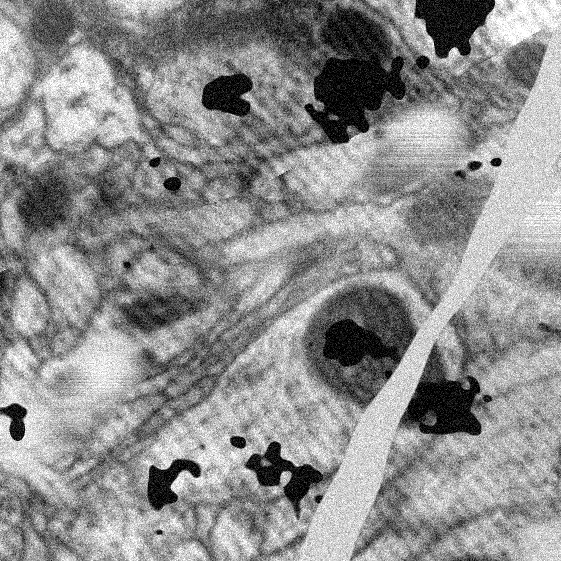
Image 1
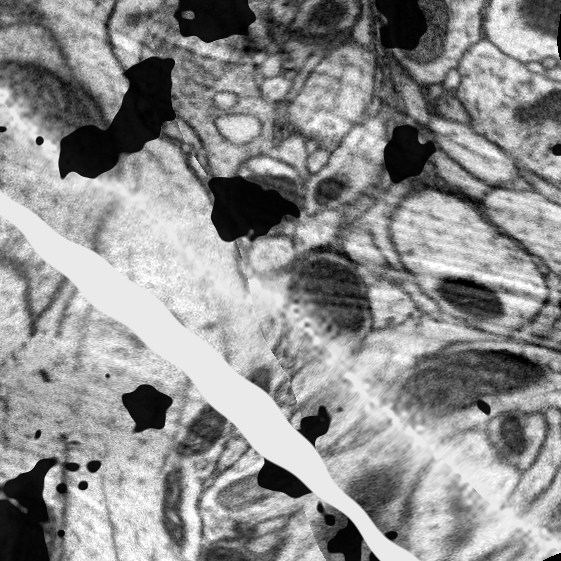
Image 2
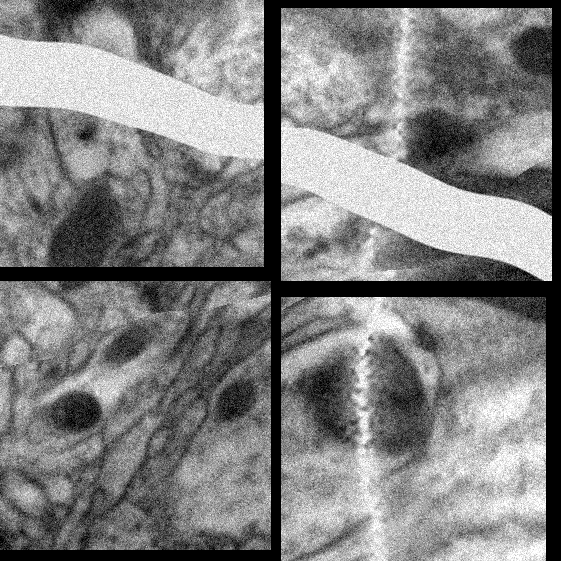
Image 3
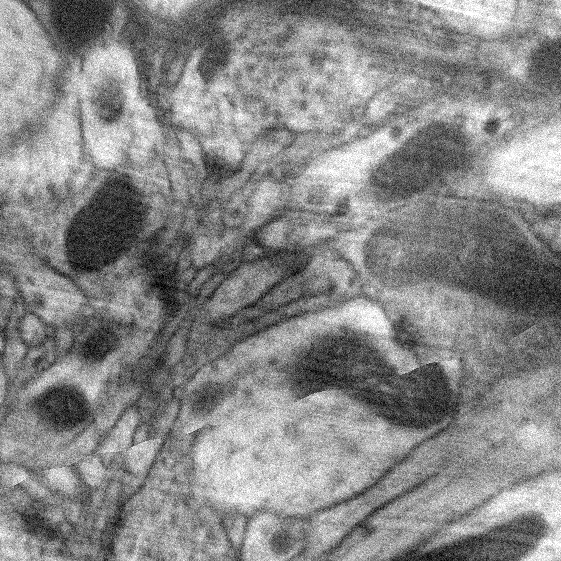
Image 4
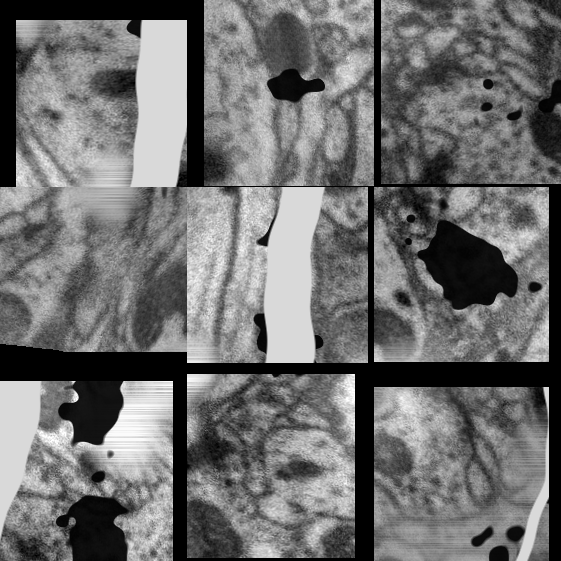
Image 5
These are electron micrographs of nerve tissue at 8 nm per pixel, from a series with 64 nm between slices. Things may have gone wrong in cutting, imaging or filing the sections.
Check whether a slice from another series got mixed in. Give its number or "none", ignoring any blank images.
2

